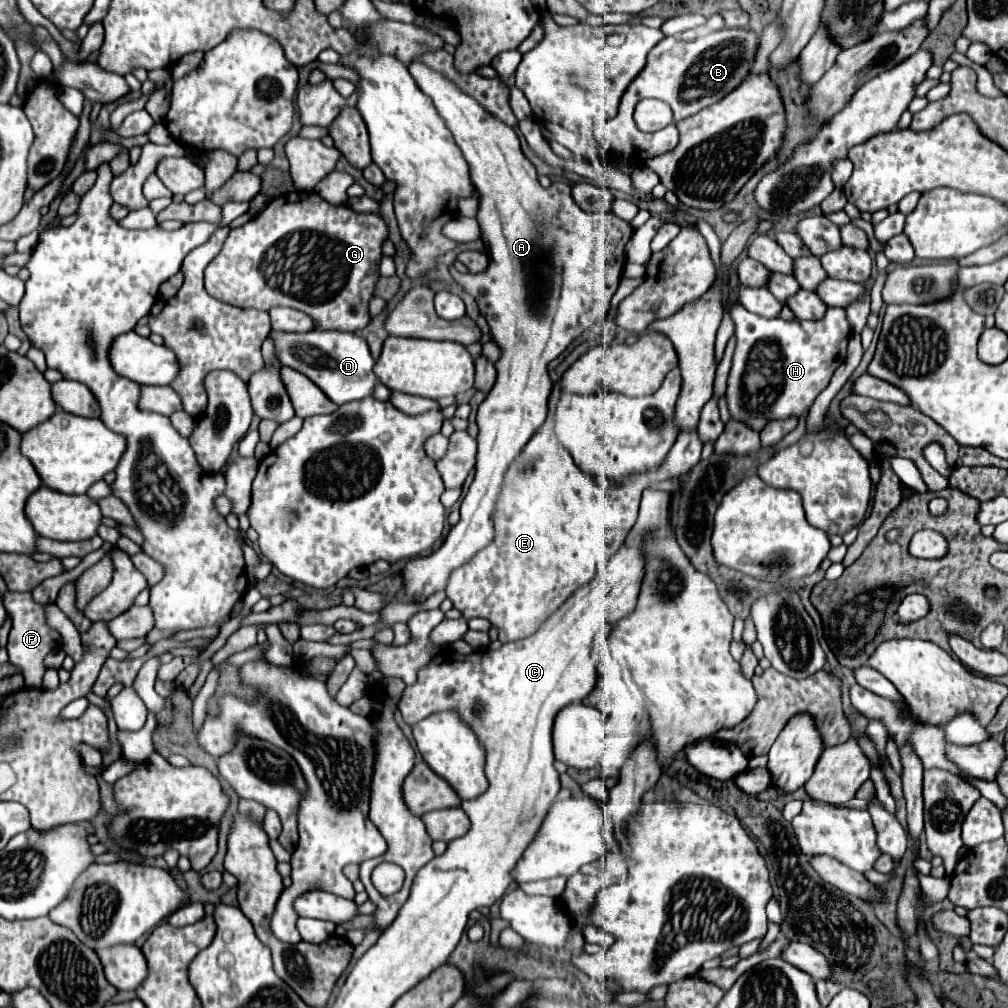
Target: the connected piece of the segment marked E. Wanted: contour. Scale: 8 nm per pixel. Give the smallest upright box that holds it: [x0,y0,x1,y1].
[446,429,702,643]

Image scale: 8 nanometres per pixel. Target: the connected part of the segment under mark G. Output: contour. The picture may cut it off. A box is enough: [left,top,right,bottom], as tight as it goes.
[204,191,388,329]

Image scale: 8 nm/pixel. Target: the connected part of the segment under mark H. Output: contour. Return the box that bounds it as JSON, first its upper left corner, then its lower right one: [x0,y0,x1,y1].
[726,303,850,431]

